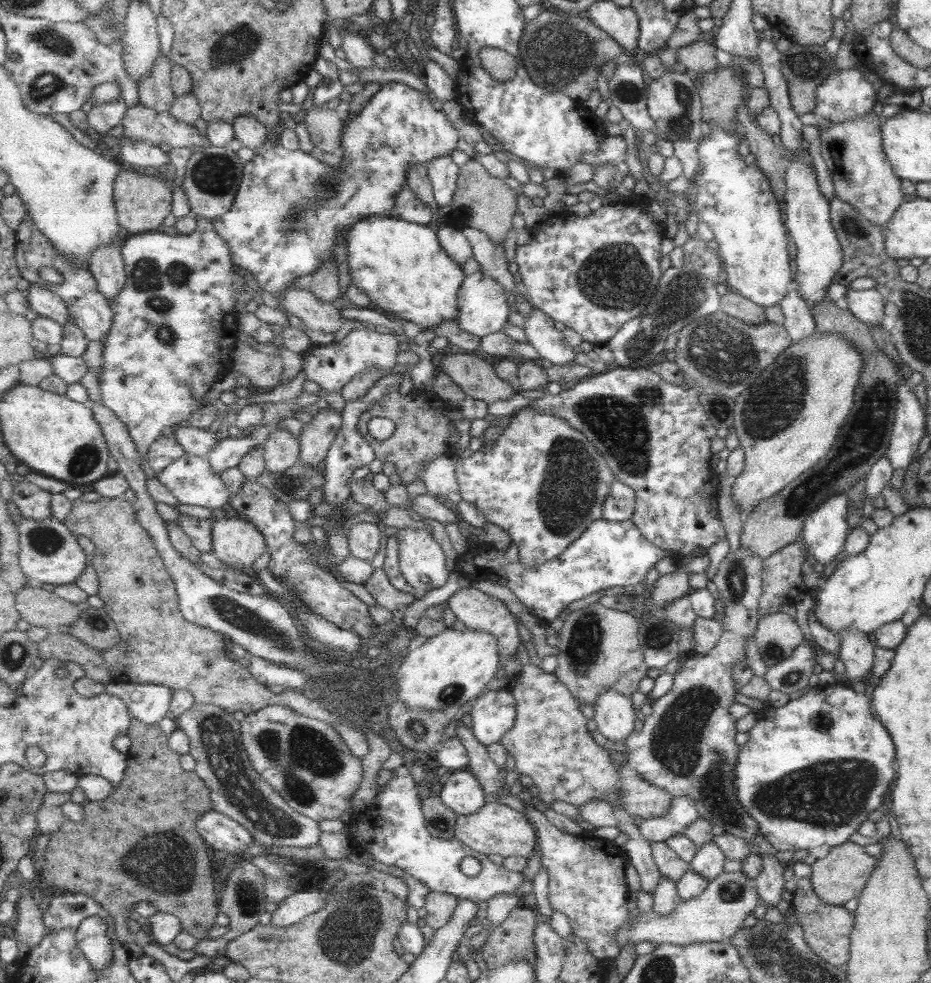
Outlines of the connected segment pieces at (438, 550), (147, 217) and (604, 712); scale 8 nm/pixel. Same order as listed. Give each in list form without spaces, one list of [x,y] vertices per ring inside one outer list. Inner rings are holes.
[[[422,527],[405,528],[396,534],[399,540],[400,568],[407,582],[424,593],[447,582],[449,570],[441,544]]]
[[[120,164],[119,167],[118,179],[114,184],[114,198],[118,219],[126,236],[156,231],[171,214],[174,200],[174,193],[162,179],[162,171],[136,170]]]
[[[603,688],[594,707],[597,730],[605,738],[622,743],[633,734],[637,726],[637,710],[629,696],[613,688]]]

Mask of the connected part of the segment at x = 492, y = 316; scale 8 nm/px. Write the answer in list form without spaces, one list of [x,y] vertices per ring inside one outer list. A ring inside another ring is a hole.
[[[478,270],[466,276],[458,296],[459,314],[457,321],[460,327],[466,332],[475,336],[490,335],[493,332],[503,331],[506,326],[507,318],[511,314],[511,297],[507,289],[498,283],[494,277],[491,277],[482,270]]]

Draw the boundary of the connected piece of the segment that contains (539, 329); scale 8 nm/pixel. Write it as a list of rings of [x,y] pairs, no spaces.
[[[534,304],[530,305],[533,310],[525,318],[528,342],[539,351],[541,358],[549,360],[552,364],[575,364],[575,350],[563,339],[563,332],[555,328],[555,320]]]

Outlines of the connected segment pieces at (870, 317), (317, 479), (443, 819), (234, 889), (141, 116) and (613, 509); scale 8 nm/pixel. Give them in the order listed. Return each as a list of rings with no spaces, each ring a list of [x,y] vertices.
[[[846,286],[845,302],[847,310],[868,326],[882,326],[883,305],[882,296],[875,289],[855,290]]]
[[[299,460],[285,473],[273,473],[265,470],[256,480],[267,487],[275,497],[289,504],[291,500],[308,500],[311,491],[323,489],[327,483],[325,479],[325,461],[321,465],[309,465]]]
[[[430,793],[422,803],[422,809],[426,816],[426,827],[431,833],[439,839],[454,838],[458,814],[441,800],[439,793]]]
[[[242,860],[234,863],[234,866],[236,867],[228,874],[226,883],[224,884],[225,886],[220,892],[218,905],[221,912],[230,918],[229,931],[219,939],[199,940],[197,950],[193,950],[193,952],[179,950],[175,944],[161,945],[156,943],[160,949],[171,956],[183,960],[191,960],[191,958],[195,958],[195,956],[201,954],[206,955],[211,959],[227,957],[229,944],[231,944],[233,940],[238,939],[239,936],[246,934],[246,932],[253,930],[259,925],[261,916],[266,913],[265,899],[267,899],[267,892],[265,892],[265,877],[261,874],[260,868],[257,868],[257,866],[249,860]]]
[[[141,103],[136,104],[133,108],[128,108],[121,125],[124,127],[123,137],[131,142],[144,140],[157,146],[169,144],[173,149],[203,147],[207,142],[211,144],[207,132],[204,132],[203,135],[193,124],[177,120],[169,110],[161,112]]]
[[[615,478],[604,504],[604,518],[608,521],[632,520],[636,509],[636,492]]]

